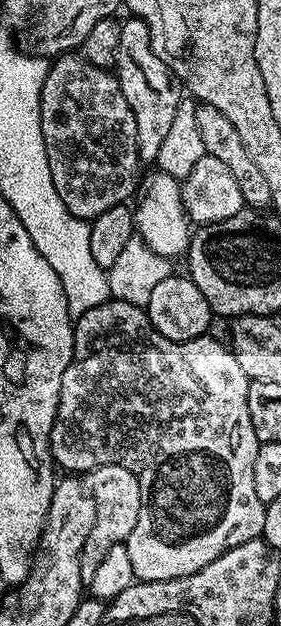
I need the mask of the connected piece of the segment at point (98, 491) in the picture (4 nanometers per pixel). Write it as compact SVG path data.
M103 465L88 472L87 486L95 497L95 529L91 529L91 537L87 537L87 545L83 545L81 554L81 576L86 585L91 577L95 577L95 569L99 569L99 561L107 557L111 545L124 543L131 529L135 529L143 498L135 473L131 473L131 469L123 469L123 465Z

